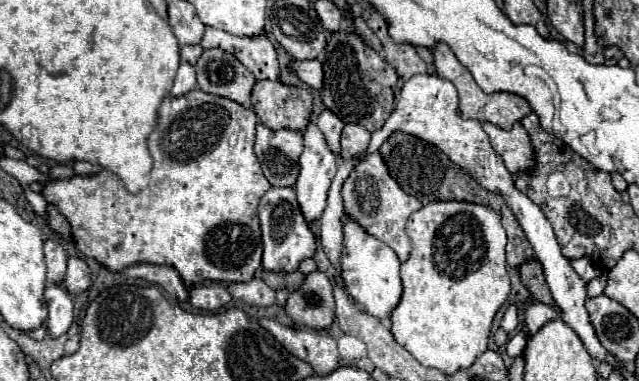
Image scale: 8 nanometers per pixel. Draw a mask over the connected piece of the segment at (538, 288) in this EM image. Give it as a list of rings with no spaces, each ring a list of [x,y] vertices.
[[[533,260],[533,262],[527,262],[519,268],[519,276],[521,276],[521,282],[527,286],[527,290],[531,292],[531,296],[543,304],[549,304],[553,306],[555,310],[559,310],[559,306],[555,304],[553,296],[551,296],[551,290],[547,286],[547,280],[545,280],[545,274],[543,274],[543,266],[541,262]]]

